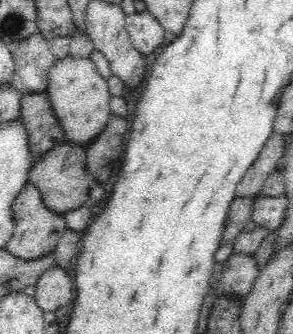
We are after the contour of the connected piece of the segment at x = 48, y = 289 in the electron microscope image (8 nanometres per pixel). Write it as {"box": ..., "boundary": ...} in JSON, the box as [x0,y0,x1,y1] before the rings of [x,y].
{"box":[36,266,72,311],"boundary":[[[56,266],[46,270],[36,284],[36,302],[45,311],[55,311],[60,306],[72,302],[72,278],[64,268]]]}

